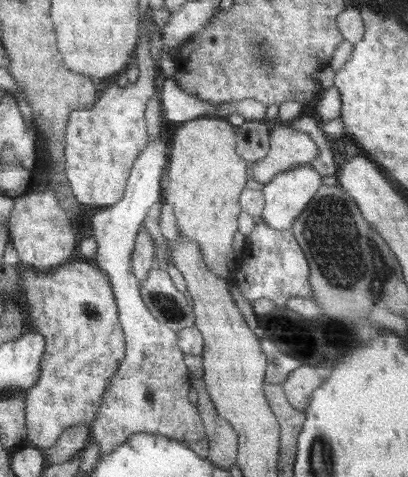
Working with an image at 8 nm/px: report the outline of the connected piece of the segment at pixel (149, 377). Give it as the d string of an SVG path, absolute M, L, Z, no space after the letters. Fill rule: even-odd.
M164 134L148 143L132 169L126 193L116 204L99 207L92 212L91 236L96 238L97 266L110 276L113 295L117 297L121 325L125 329L126 357L118 365L118 374L110 379L110 388L102 399L102 407L92 422L90 442L99 446L99 454L112 453L138 433L169 436L189 445L206 459L210 456L210 443L204 420L196 403L188 399L192 390L188 377L190 370L184 364L184 351L180 348L176 331L158 320L146 306L141 292L141 281L135 275L133 254L137 236L152 204L164 199L162 176L169 165L170 144Z

